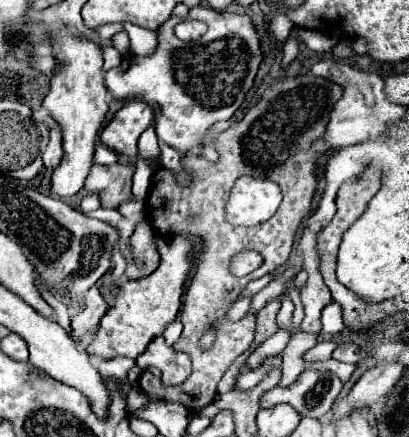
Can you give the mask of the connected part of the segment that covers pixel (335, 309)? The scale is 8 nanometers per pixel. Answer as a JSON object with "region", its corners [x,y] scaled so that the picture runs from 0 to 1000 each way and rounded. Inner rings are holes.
{"region":[[[807,689],[792,707],[787,707],[787,757],[792,762],[831,762],[846,753],[841,725],[836,725],[836,703],[822,689]]]}

